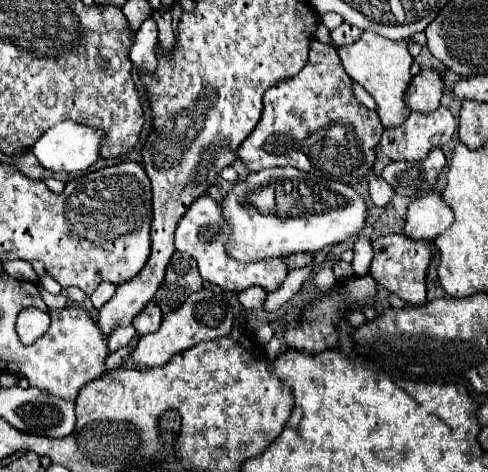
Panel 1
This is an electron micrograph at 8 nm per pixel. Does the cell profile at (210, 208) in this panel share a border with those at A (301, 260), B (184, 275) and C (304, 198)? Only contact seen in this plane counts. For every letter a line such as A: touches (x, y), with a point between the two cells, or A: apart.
A: touches (286, 263)
B: touches (194, 260)
C: touches (230, 235)

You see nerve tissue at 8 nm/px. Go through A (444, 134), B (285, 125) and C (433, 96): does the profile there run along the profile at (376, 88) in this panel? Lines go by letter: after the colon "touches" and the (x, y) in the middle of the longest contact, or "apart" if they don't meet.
A: touches (399, 124)
B: touches (342, 66)
C: touches (404, 95)

